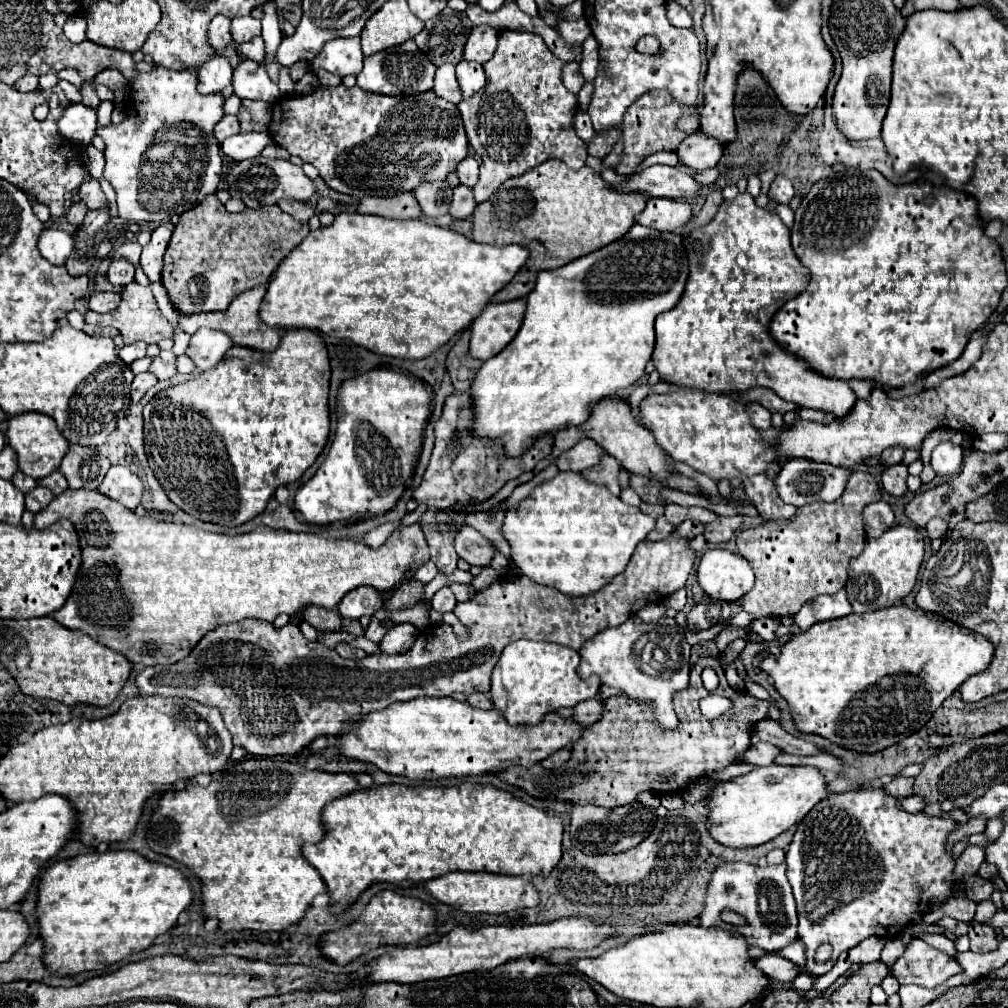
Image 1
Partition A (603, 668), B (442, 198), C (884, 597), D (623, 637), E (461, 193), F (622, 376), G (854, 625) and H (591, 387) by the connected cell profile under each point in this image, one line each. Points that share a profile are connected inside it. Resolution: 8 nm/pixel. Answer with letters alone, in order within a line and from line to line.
A D
B
C
E
F H
G

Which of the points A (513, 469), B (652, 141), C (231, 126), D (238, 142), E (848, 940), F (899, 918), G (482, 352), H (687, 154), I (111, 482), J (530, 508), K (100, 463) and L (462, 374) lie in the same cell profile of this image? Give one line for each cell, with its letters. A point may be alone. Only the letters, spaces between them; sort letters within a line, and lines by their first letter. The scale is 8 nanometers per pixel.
A
B
C
D
E F
G
H
I
J
K
L

